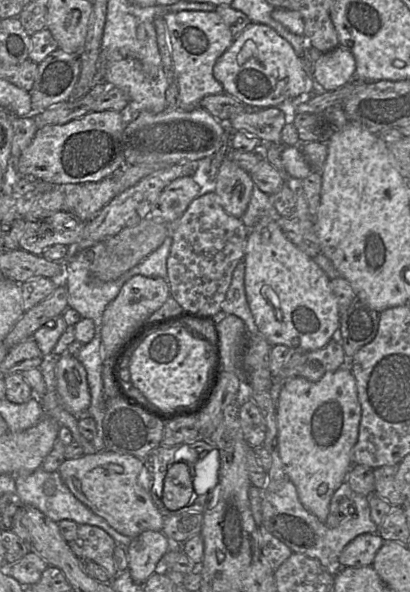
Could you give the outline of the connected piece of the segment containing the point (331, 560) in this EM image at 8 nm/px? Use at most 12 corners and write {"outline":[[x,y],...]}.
{"outline":[[287,480],[262,490],[262,524],[293,552],[324,568],[361,534],[376,534],[368,497],[330,528]]}

